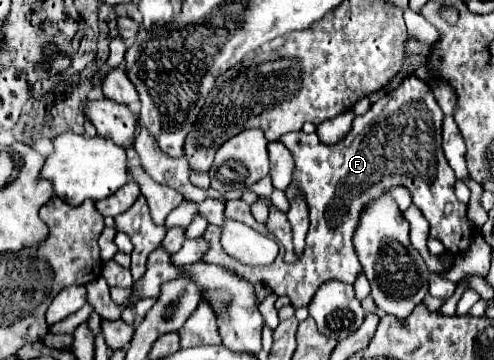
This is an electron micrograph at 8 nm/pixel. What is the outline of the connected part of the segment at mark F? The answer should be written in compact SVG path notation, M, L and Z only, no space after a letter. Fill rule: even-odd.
M410 75L398 89L386 95L386 101L384 97L378 99L368 113L356 117L352 131L336 145L320 143L316 133L306 135L302 131L292 131L282 135L278 141L286 145L294 157L288 197L292 199L296 193L304 193L308 203L310 231L306 251L292 265L283 258L260 267L242 265L222 253L222 227L210 225L204 233L204 239L210 241L210 251L204 255L204 261L222 265L252 285L266 283L272 293L290 297L296 309L306 307L324 281L342 279L354 283L363 272L354 253L352 233L364 205L380 197L392 185L404 185L410 189L414 205L420 207L430 223L430 237L438 239L450 253L464 253L472 241L472 227L466 219L466 205L454 195L456 177L442 151L442 121L444 113L430 85Z

